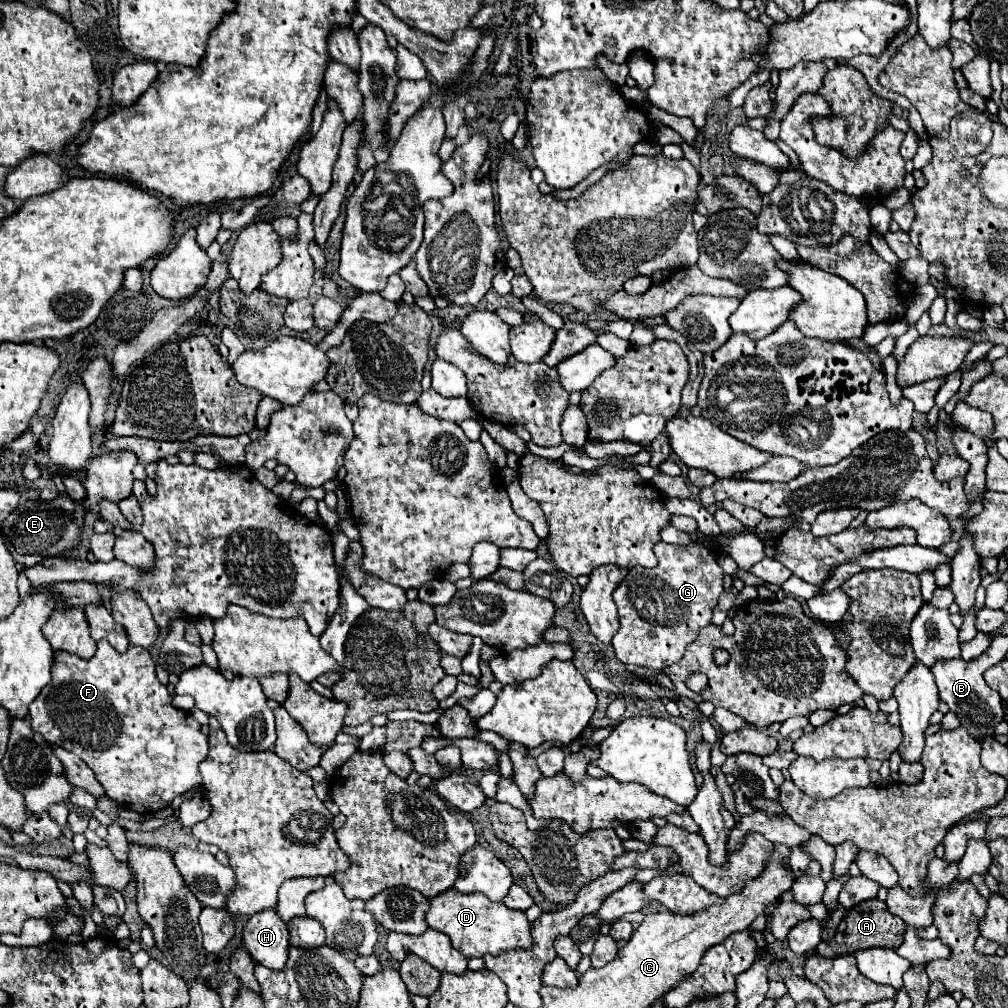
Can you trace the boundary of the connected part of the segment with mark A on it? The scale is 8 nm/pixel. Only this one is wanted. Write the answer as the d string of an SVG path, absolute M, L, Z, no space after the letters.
M868 899L856 907L852 907L850 911L846 911L844 919L840 921L836 935L832 939L821 941L816 947L818 955L824 957L836 957L836 955L848 955L848 953L856 953L860 949L870 949L870 947L888 947L888 949L898 949L904 941L904 931L906 925L904 921L900 921L898 917L892 917L892 913L888 913L886 903L878 901L878 899Z

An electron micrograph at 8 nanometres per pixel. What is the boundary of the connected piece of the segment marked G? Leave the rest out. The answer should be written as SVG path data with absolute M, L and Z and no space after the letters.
M658 541L654 555L658 559L654 569L632 569L612 593L620 621L618 633L612 637L612 647L624 665L660 671L680 661L692 637L710 625L712 609L724 591L724 571L718 565L716 551L702 543L680 547Z

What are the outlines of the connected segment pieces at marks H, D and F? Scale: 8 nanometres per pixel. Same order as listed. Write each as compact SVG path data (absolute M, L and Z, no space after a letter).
M264 909L248 917L242 941L256 963L272 971L284 969L288 957L288 927L276 909Z
M446 889L444 893L430 899L430 909L426 911L426 921L432 929L446 933L452 941L452 947L458 949L464 957L484 957L498 955L508 949L528 949L532 945L530 921L524 911L508 909L504 903L492 903L480 893L458 893L456 889Z
M100 639L90 659L80 659L68 651L54 651L52 681L30 705L32 729L48 743L78 755L96 773L108 799L122 809L138 813L156 813L168 807L174 797L200 787L198 765L208 757L208 739L202 735L200 723L192 713L172 707L172 697L166 685L156 679L154 669L156 665L148 649L140 645L130 645L126 653L118 653L106 639Z

